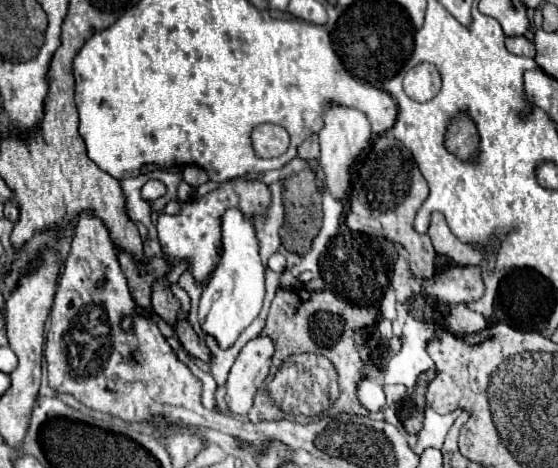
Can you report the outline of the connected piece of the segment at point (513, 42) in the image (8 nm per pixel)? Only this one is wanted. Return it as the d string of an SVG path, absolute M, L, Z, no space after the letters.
M523 36L507 38L505 44L507 44L507 50L513 52L513 54L523 54L523 56L529 56L529 58L535 58L535 54L537 54L535 46L527 38L523 38Z

